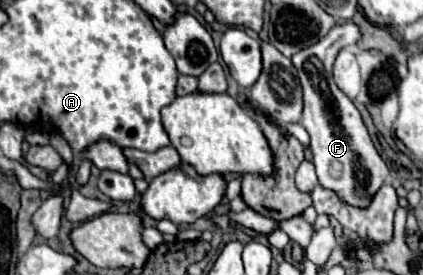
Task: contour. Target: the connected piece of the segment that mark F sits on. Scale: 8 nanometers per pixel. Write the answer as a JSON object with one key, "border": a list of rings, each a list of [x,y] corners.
{"border":[[[347,21],[333,27],[315,45],[301,49],[291,57],[303,87],[305,109],[301,125],[311,135],[313,165],[317,171],[319,185],[323,189],[335,191],[335,195],[339,195],[339,199],[343,199],[343,203],[351,207],[367,207],[375,191],[379,191],[379,187],[383,185],[389,171],[373,145],[357,107],[347,95],[343,95],[343,91],[339,91],[333,79],[333,61],[337,53],[347,45],[355,45],[359,39],[361,29],[355,23]]]}

